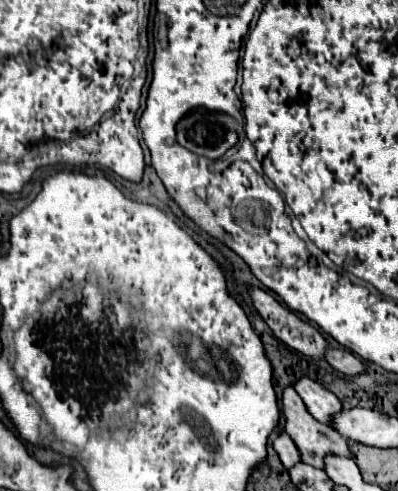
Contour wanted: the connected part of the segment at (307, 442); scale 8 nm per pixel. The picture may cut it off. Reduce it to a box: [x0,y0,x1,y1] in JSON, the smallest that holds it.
[282,386,352,468]

